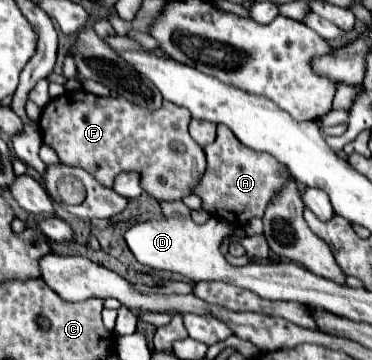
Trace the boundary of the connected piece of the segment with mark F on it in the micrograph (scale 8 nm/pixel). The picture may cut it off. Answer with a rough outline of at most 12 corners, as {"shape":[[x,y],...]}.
{"shape":[[66,91],[40,117],[60,161],[156,201],[206,171],[186,107]]}

